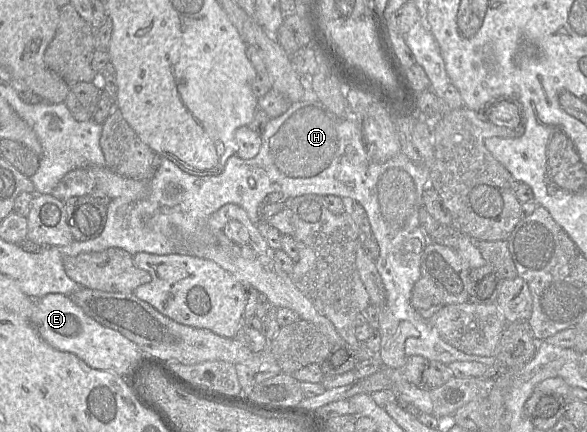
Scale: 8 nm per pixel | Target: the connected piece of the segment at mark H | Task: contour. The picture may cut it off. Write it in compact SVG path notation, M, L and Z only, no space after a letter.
M308 95L308 97L302 101L291 102L290 107L284 114L276 118L271 118L263 134L261 135L261 139L262 139L262 144L261 144L260 150L254 158L243 159L239 157L237 154L232 155L231 157L228 158L223 171L219 175L214 175L214 176L191 175L183 171L178 165L176 165L173 161L169 160L168 158L161 157L160 165L158 169L156 170L154 176L149 180L149 194L145 198L139 201L136 201L134 203L129 203L129 204L132 204L134 206L136 205L137 215L139 216L139 218L141 218L141 222L144 222L145 225L146 225L146 220L151 218L153 215L164 214L164 220L168 219L174 225L174 227L176 228L176 231L181 235L183 239L186 239L187 242L219 244L216 241L215 236L212 234L212 232L208 228L208 218L210 217L211 214L216 212L219 208L221 208L225 204L233 203L233 204L239 205L246 211L250 220L254 224L258 224L260 221L260 217L258 214L258 207L262 202L264 202L265 196L271 192L281 192L287 199L295 198L297 196L301 196L304 194L318 194L322 196L336 195L342 198L353 199L357 201L365 209L366 214L368 216L372 233L374 234L377 240L378 246L379 246L379 255L375 261L375 264L381 276L384 289L385 289L385 305L399 321L410 321L419 332L418 337L409 337L406 339L405 346L404 346L406 355L408 357L413 356L413 355L420 355L424 357L425 359L427 359L428 361L438 361L445 365L449 365L450 363L455 362L455 361L474 361L474 362L482 363L486 366L497 366L497 359L495 356L485 357L485 356L467 354L454 348L449 343L444 341L442 337L440 336L439 332L437 331L437 329L430 323L429 321L430 319L423 318L419 314L419 312L413 307L411 303L411 292L412 292L413 286L417 282L417 280L422 276L422 273L421 273L422 253L429 242L429 239L427 235L425 234L424 228L422 227L419 221L419 209L422 206L422 194L425 188L427 188L429 184L429 170L416 165L405 154L401 152L383 163L377 163L373 161L368 155L368 151L364 144L362 131L361 131L358 121L353 116L337 116L336 114L331 112L316 96L312 96L312 95Z

